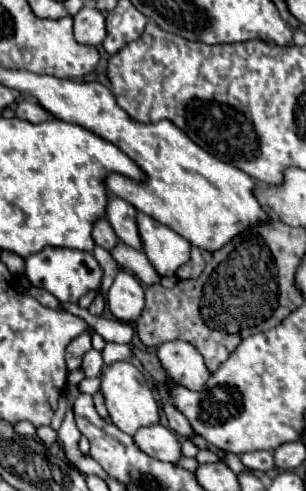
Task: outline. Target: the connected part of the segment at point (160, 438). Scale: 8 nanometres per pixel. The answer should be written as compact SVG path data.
M151 424L145 428L139 428L133 434L135 446L145 452L151 458L157 458L161 462L175 462L181 458L181 442L177 436L161 426L161 424Z

